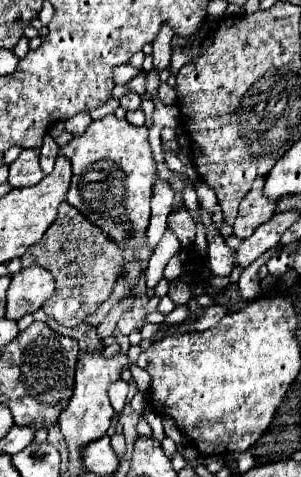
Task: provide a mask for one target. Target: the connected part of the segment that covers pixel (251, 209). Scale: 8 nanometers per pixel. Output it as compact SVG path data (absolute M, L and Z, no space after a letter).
M259 176L253 182L251 192L239 204L239 214L233 222L233 236L241 238L241 240L249 238L255 232L255 228L265 224L275 212L277 200L269 200L263 196L263 192L261 192L263 184L265 184L265 180Z

